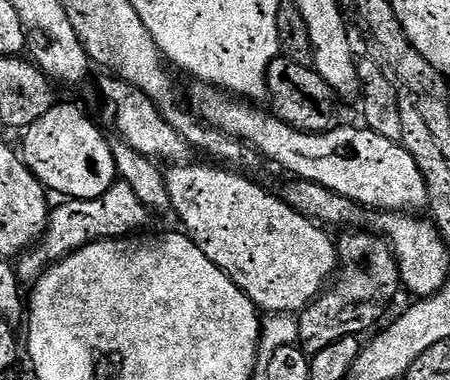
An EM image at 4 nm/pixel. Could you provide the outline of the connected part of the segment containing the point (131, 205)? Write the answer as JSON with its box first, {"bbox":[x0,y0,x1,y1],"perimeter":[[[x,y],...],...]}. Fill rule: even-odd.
{"bbox":[16,181,152,285],"perimeter":[[[115,181],[104,193],[95,199],[71,199],[62,201],[53,208],[50,219],[46,223],[46,234],[40,242],[23,251],[16,259],[16,270],[18,280],[23,285],[37,283],[39,275],[52,263],[59,263],[61,259],[71,255],[78,248],[95,243],[101,239],[124,239],[141,232],[149,219],[152,219],[151,212],[146,210],[145,205],[136,197],[132,185],[124,181]]]}

